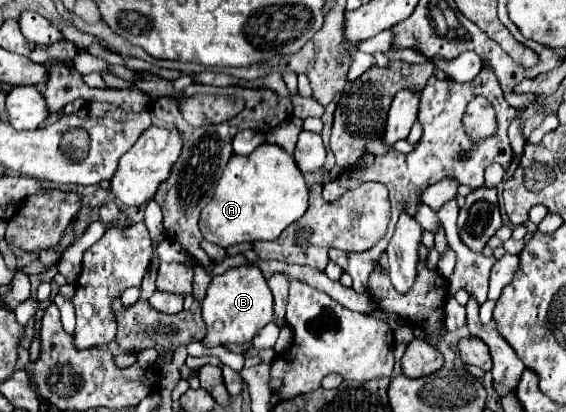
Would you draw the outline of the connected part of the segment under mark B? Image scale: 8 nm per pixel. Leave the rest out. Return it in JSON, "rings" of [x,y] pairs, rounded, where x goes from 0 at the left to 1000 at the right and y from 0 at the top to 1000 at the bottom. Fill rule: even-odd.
{"rings":[[[451,643],[412,648],[398,658],[398,667],[376,672],[355,740],[366,789],[366,818],[357,830],[366,842],[443,833],[443,823],[482,774],[482,711]]]}

